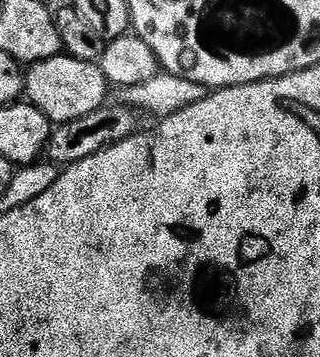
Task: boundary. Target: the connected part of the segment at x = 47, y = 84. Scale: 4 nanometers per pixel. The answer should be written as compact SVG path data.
M63 52L45 62L31 63L26 70L24 89L27 101L54 124L90 116L90 112L105 105L107 98L104 97L110 93L106 76L97 63L78 60Z

